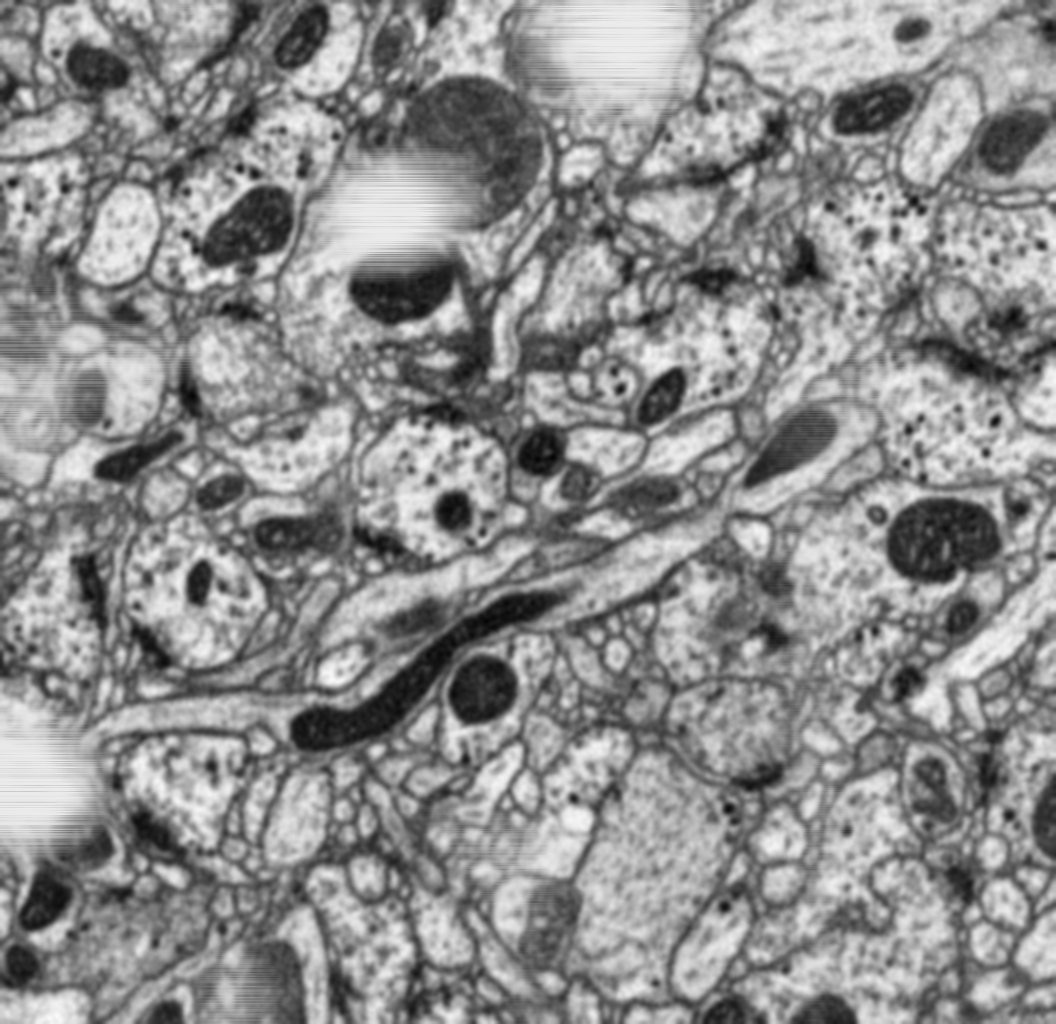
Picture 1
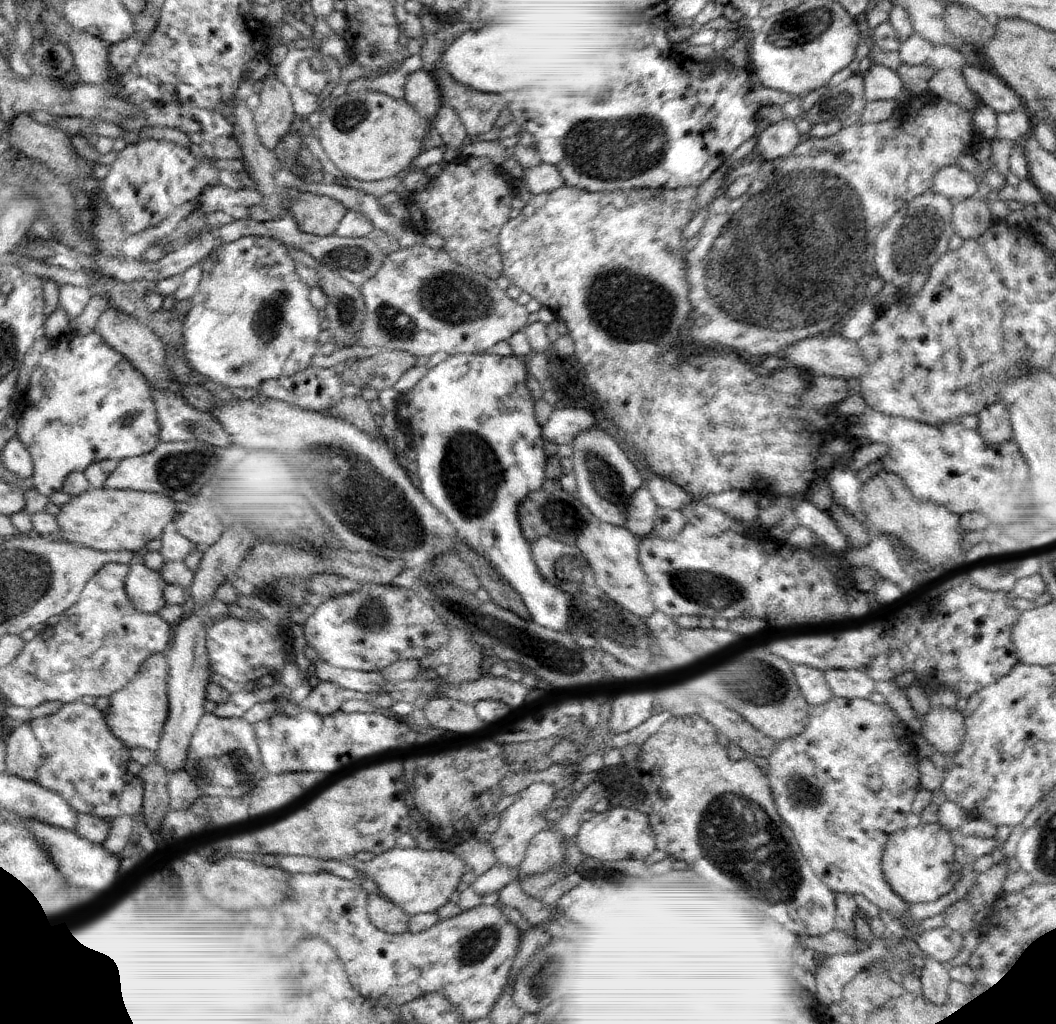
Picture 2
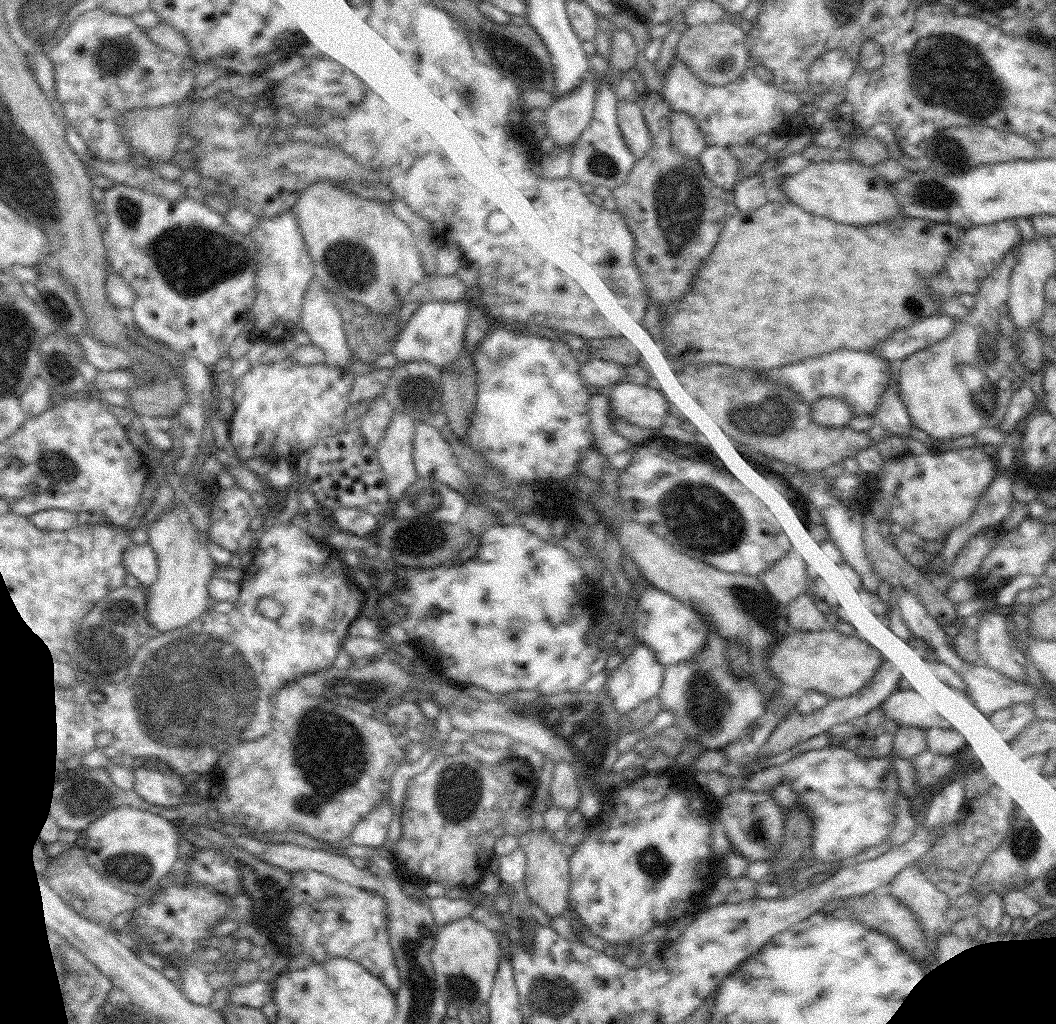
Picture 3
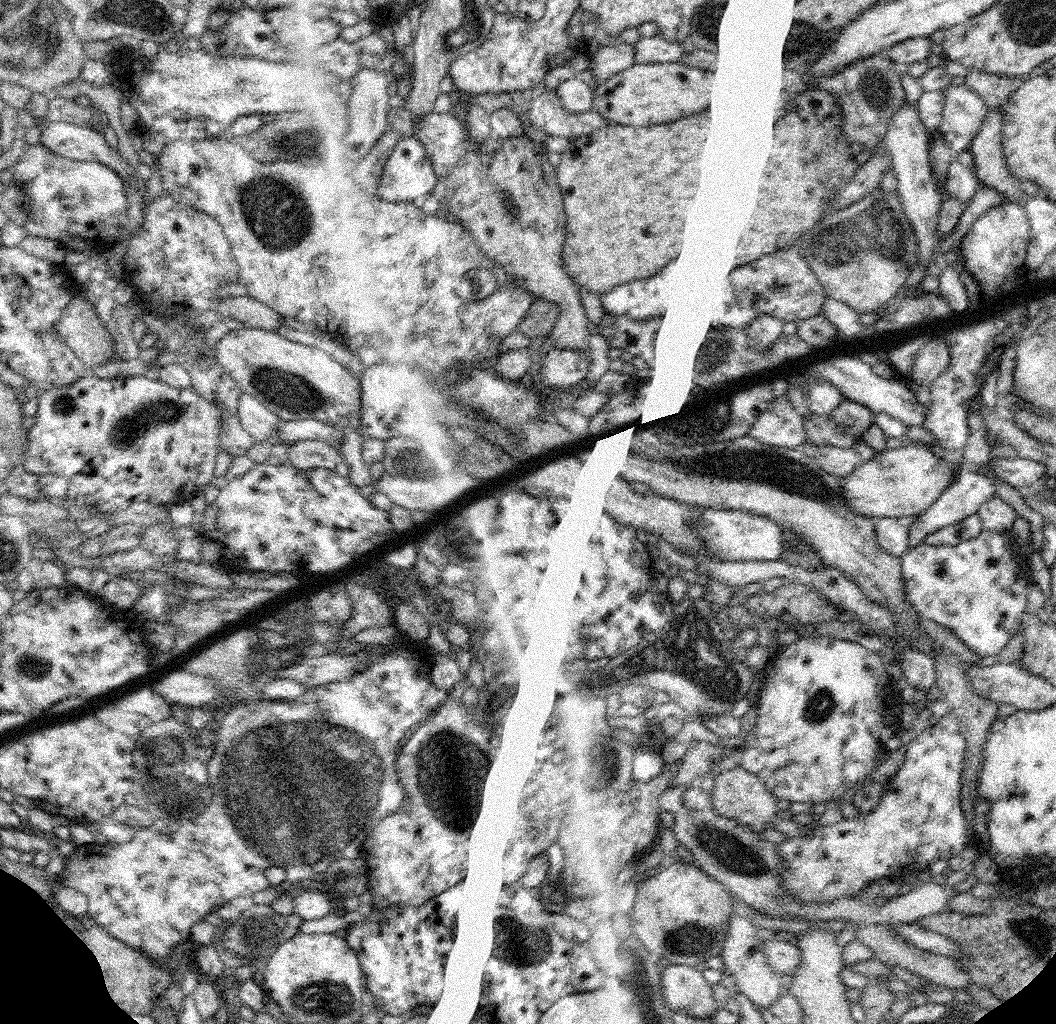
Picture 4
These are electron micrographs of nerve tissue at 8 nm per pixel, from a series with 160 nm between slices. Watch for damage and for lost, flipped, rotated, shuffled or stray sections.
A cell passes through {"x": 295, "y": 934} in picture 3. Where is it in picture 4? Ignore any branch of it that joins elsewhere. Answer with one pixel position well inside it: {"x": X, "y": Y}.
{"x": 501, "y": 955}

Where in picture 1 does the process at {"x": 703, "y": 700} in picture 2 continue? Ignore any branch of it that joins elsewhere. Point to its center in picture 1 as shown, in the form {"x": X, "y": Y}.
{"x": 870, "y": 464}

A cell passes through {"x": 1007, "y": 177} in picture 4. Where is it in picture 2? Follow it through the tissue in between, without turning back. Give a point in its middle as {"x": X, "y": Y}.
{"x": 30, "y": 800}

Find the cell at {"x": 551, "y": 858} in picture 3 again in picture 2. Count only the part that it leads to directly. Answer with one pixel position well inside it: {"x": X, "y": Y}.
{"x": 313, "y": 214}

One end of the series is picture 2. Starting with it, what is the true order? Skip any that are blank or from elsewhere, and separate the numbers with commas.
2, 1, 4, 3

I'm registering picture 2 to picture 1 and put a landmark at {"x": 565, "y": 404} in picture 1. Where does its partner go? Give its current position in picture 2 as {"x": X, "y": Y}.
{"x": 618, "y": 500}

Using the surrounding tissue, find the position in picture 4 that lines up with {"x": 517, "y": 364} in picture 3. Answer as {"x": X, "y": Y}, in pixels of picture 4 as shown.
{"x": 461, "y": 387}

